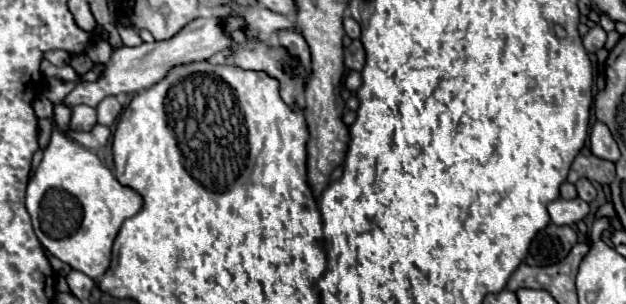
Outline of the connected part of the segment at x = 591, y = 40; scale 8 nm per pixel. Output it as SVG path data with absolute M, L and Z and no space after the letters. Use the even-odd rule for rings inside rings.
M594 26L594 28L588 30L588 34L586 34L582 40L584 40L584 48L586 48L586 52L596 52L596 50L604 48L606 32L602 30L602 26Z

